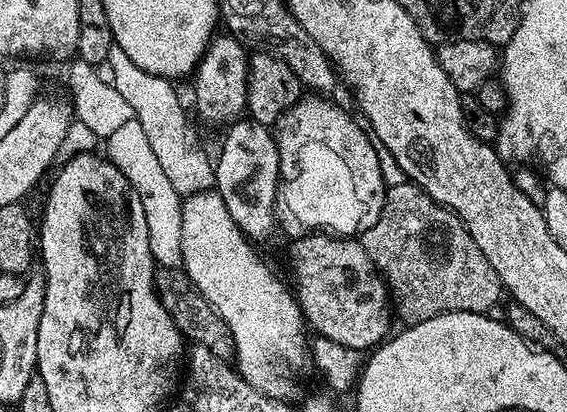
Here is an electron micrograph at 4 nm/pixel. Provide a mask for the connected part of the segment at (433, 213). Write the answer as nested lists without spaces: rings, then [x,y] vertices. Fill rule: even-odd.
[[[403,182],[400,186],[392,186],[386,190],[386,201],[380,210],[380,218],[361,237],[368,258],[378,268],[378,273],[386,281],[386,290],[390,297],[393,311],[409,326],[428,322],[428,318],[436,318],[449,312],[481,312],[489,313],[490,307],[504,296],[504,289],[496,270],[488,262],[488,258],[476,246],[472,234],[464,226],[464,222],[455,212],[451,212],[443,204],[436,203],[429,194],[417,184]]]

